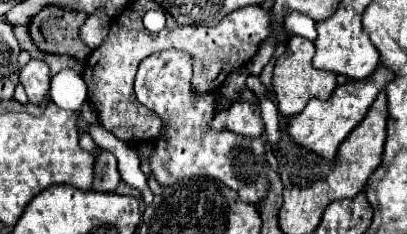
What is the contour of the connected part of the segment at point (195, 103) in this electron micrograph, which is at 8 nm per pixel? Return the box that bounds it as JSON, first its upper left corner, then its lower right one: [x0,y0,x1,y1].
[136,51,270,207]

